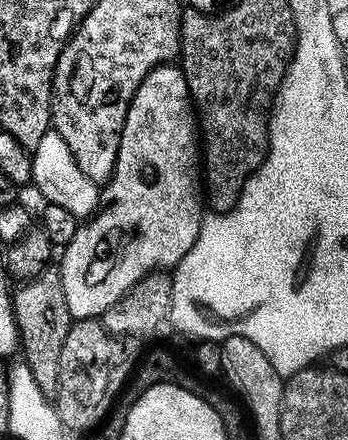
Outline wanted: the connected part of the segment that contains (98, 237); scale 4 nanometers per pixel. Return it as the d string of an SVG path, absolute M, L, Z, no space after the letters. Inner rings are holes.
M177 65L156 67L154 71L147 73L147 77L143 77L139 89L133 94L133 100L127 109L123 133L119 141L117 164L113 170L113 176L109 178L108 183L104 184L103 190L100 192L97 210L78 226L75 237L71 237L71 241L63 249L63 255L65 255L63 278L67 284L69 312L73 315L74 320L95 319L104 315L107 309L111 309L111 305L115 305L115 301L122 299L143 277L152 275L158 269L176 268L177 262L189 252L191 245L195 245L195 237L199 237L199 229L203 218L203 210L201 211L203 195L199 190L199 164L202 162L202 159L203 151L199 146L199 120L193 105L193 98L189 96L185 74L182 73L180 66Z

